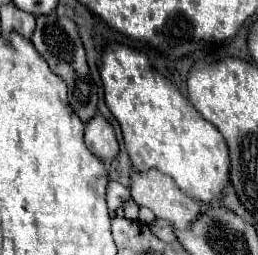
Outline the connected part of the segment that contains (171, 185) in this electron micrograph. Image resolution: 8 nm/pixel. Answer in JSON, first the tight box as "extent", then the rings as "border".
{"extent":[132,169,200,229],"border":[[[156,169],[132,173],[132,199],[154,211],[158,219],[170,221],[176,229],[188,229],[200,217],[200,203],[184,195],[176,183]]]}

